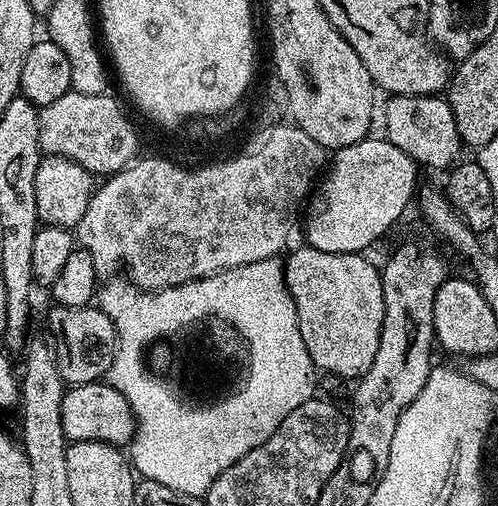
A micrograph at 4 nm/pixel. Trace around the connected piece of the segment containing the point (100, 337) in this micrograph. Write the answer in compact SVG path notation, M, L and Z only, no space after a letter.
M56 304L48 312L48 332L56 353L58 374L65 385L94 384L107 377L116 353L116 331L114 322L110 322L102 309L98 306L71 308Z

